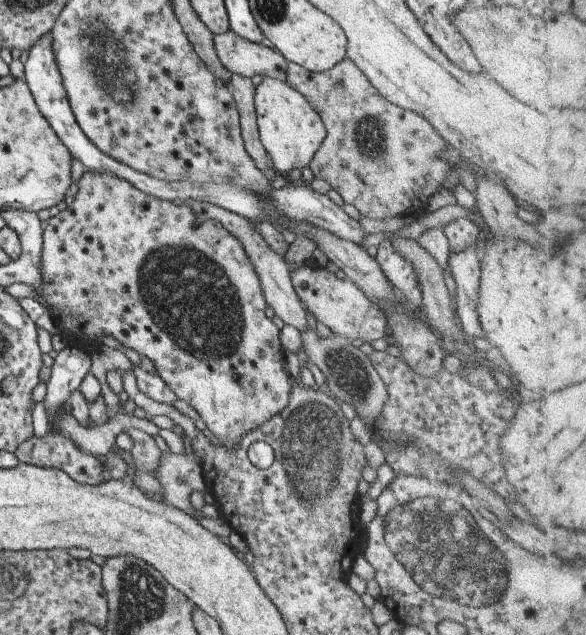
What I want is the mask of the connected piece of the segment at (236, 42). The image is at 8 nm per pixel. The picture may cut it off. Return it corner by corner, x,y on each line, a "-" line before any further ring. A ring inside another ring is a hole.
231,30
214,35
212,41
219,62
229,72
247,78
260,74
285,82
288,62
279,52
260,42
246,41

